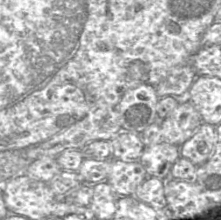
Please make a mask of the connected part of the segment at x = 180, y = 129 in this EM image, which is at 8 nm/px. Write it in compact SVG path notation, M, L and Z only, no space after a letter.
M185 100L161 121L164 142L180 147L198 131L203 122L192 102Z

